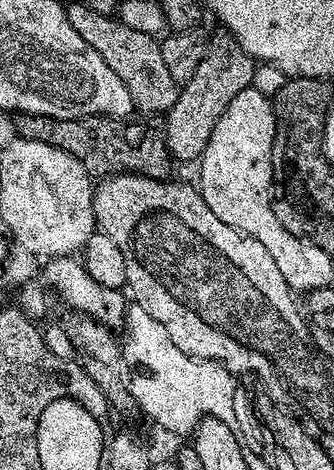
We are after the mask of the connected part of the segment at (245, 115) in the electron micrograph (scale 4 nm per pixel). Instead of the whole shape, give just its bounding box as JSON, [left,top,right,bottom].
[199,86,283,244]

